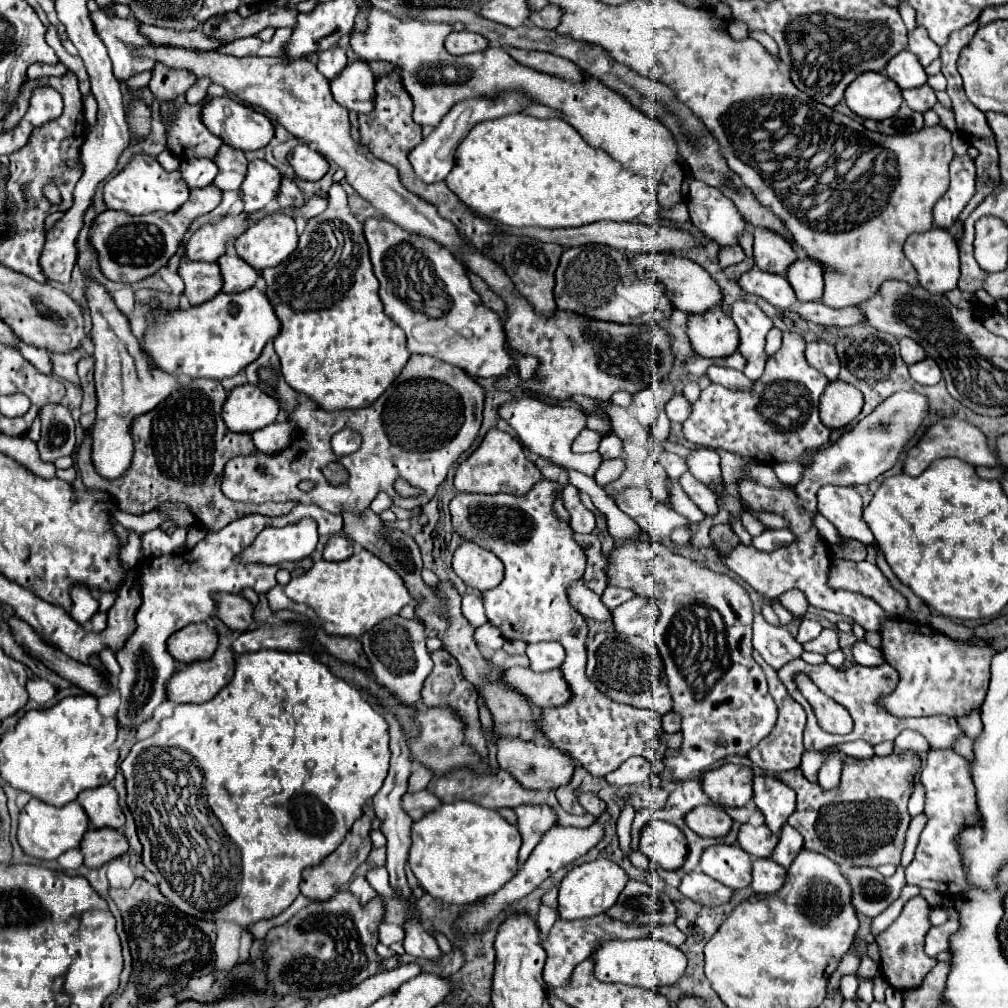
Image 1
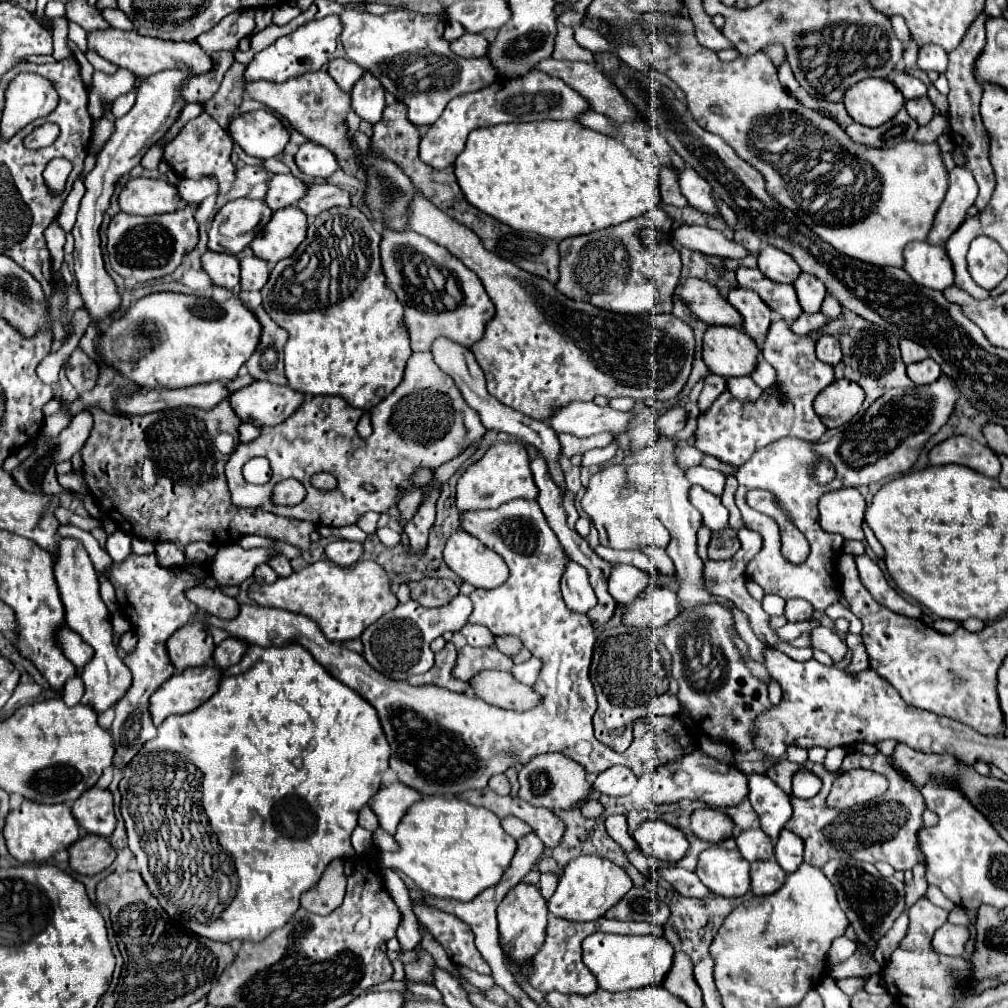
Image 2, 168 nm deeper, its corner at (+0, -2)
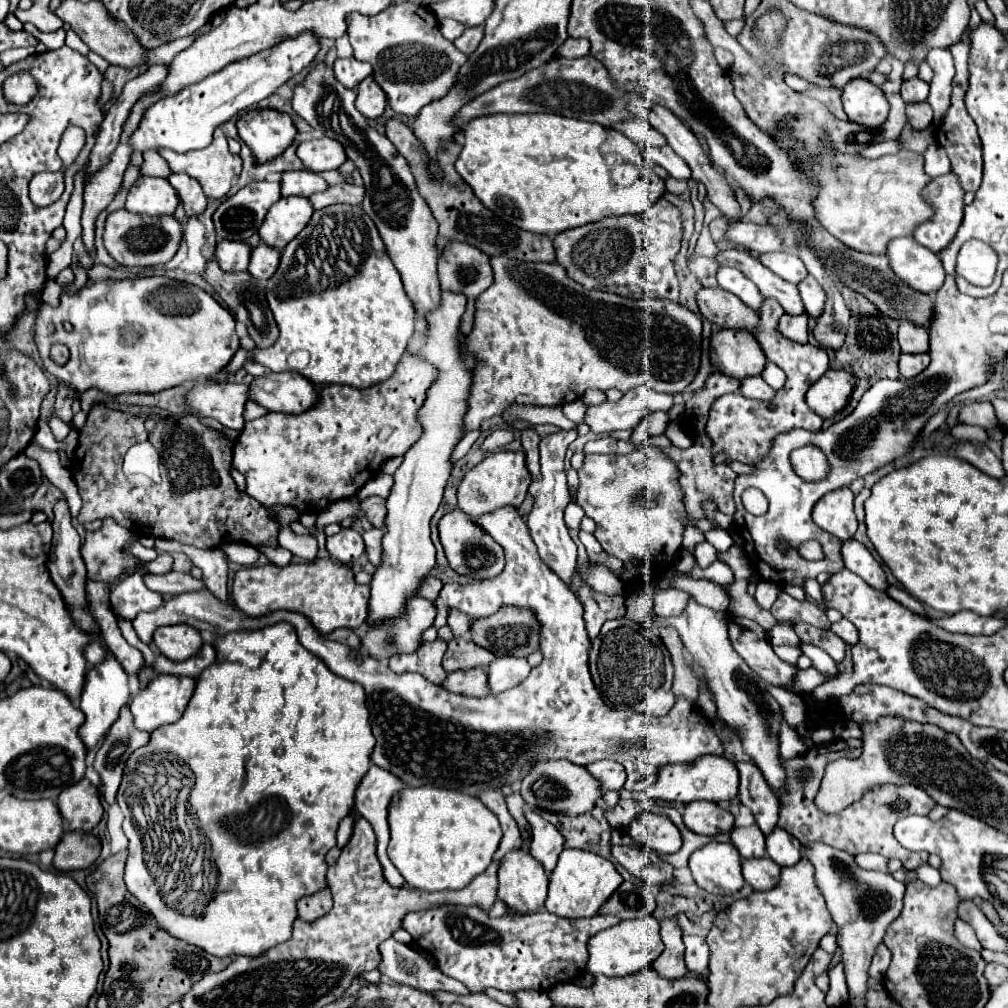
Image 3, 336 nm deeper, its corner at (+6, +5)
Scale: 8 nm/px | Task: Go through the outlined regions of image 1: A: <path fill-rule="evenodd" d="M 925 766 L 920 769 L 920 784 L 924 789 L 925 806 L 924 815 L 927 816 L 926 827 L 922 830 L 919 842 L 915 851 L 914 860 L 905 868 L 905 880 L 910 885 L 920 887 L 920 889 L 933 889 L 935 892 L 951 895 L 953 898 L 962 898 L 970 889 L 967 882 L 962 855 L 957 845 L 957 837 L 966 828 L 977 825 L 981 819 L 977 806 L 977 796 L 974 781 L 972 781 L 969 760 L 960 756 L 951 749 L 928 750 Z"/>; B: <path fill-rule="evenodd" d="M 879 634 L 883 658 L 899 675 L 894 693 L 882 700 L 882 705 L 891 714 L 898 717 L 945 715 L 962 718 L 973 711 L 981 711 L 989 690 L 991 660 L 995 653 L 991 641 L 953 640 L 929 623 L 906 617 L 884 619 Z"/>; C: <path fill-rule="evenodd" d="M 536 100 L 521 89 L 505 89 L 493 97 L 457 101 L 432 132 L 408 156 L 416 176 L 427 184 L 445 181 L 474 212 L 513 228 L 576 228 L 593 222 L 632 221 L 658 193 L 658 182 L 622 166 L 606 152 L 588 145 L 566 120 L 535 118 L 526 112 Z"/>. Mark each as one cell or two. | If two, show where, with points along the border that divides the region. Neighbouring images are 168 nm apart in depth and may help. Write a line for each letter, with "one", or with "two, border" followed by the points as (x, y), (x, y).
A: one
B: one
C: two, border (525, 112), (511, 113), (476, 123), (455, 149), (454, 162), (445, 180)

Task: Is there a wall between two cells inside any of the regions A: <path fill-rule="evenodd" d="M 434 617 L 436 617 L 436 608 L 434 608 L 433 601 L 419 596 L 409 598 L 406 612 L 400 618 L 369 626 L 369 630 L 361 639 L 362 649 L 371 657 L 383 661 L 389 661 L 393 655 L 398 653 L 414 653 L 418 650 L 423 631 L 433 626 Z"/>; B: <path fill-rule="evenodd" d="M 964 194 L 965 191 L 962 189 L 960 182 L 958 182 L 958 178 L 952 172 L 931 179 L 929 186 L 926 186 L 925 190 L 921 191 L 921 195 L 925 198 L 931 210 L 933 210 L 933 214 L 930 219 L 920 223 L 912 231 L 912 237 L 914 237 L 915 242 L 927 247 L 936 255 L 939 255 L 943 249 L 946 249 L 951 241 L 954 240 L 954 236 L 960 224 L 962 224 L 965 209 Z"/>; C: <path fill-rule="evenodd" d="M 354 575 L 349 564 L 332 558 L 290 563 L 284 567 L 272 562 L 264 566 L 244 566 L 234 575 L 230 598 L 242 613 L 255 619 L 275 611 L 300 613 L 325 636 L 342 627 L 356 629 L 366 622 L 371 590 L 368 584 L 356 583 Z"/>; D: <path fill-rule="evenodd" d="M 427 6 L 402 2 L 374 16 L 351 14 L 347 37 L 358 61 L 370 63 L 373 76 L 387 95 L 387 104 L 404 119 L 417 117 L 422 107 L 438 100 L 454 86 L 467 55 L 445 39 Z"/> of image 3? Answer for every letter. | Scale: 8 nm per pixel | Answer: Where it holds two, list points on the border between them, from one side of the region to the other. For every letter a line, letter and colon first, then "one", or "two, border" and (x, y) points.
A: one
B: one
C: one
D: one

